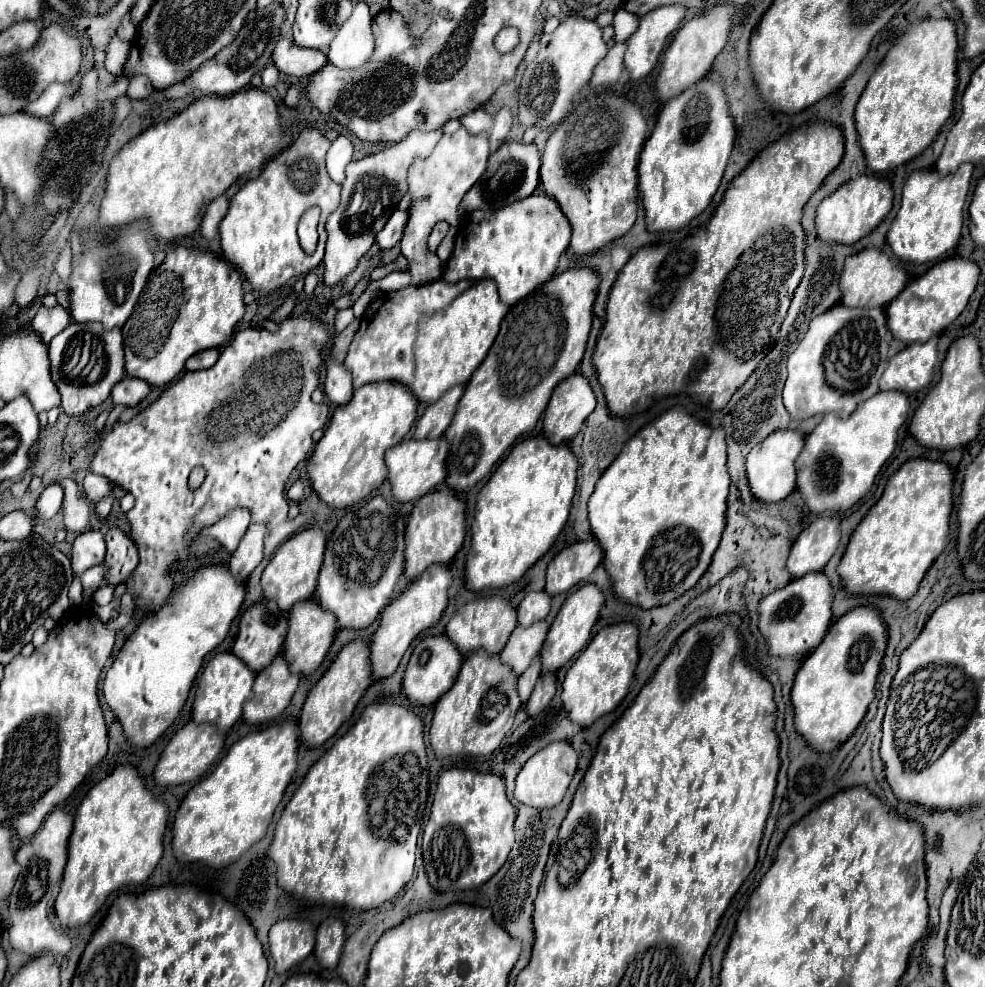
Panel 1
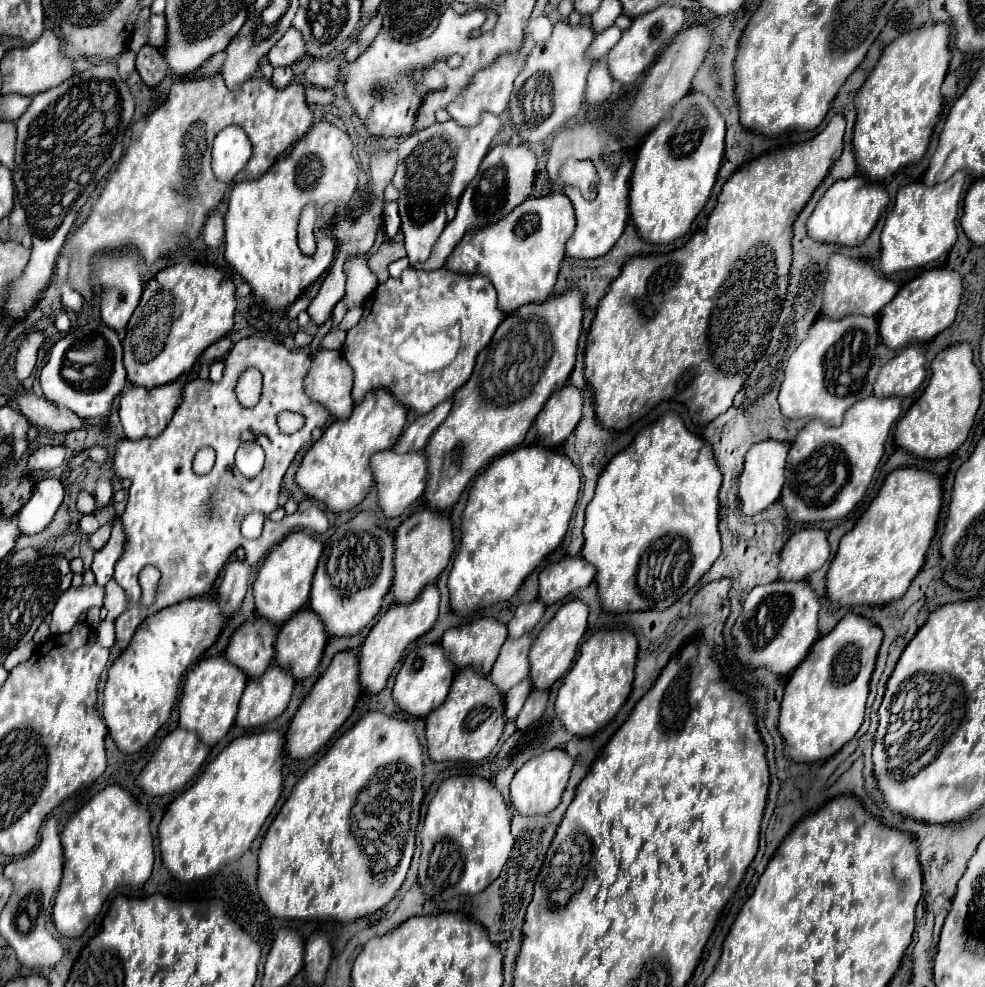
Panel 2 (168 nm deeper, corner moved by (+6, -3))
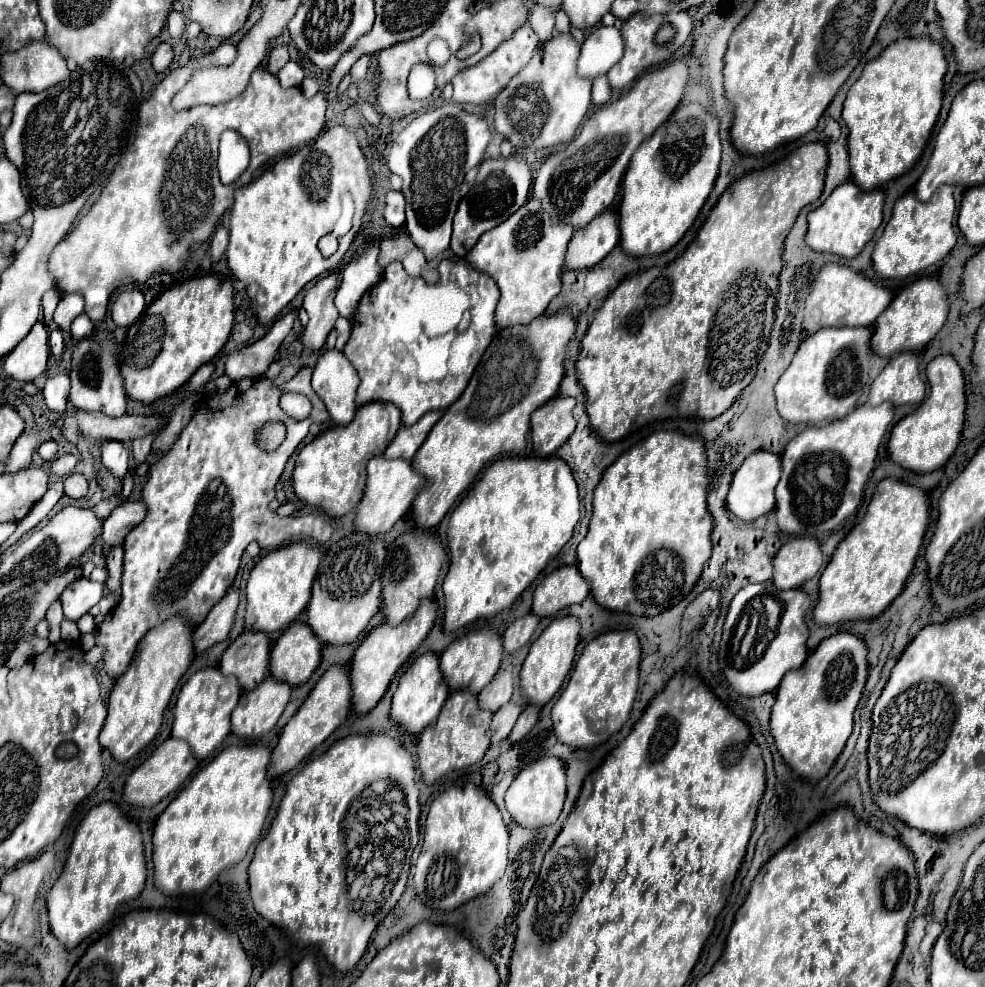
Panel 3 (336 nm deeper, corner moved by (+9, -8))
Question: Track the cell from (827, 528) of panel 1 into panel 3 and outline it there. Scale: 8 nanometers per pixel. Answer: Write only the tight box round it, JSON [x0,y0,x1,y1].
[775,537,823,589]

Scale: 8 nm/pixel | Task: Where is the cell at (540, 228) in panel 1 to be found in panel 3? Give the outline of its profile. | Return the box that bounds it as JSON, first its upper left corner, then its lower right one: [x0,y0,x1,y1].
[465,199,573,327]

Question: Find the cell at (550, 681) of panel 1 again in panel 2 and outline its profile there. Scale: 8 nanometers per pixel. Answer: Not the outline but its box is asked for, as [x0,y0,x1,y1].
[516,690,548,730]

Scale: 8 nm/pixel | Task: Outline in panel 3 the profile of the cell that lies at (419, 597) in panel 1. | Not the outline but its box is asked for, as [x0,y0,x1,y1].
[351,599,437,713]

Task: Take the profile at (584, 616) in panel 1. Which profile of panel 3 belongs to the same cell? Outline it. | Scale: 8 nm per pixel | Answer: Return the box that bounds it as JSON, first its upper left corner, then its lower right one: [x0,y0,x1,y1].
[521,615,581,707]

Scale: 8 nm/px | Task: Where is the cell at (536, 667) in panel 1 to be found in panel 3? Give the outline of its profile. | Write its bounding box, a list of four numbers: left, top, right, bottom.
[491,701,521,745]

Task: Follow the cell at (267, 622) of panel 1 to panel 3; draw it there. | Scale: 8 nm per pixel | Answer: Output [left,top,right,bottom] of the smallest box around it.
[221,631,269,691]

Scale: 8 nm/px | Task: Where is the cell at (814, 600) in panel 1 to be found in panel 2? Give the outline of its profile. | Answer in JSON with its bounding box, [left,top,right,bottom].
[732,580,820,676]

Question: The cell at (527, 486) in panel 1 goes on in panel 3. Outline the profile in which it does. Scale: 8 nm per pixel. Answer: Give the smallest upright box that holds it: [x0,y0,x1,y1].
[443,457,579,631]

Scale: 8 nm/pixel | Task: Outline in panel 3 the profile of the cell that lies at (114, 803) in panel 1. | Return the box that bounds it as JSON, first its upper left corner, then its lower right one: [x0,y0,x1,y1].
[47,801,147,949]

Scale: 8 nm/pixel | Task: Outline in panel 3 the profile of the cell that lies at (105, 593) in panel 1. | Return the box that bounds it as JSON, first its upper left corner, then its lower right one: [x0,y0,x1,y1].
[61,579,103,621]

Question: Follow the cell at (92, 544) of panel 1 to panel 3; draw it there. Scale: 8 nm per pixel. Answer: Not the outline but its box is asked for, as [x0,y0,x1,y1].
[103,501,145,547]

